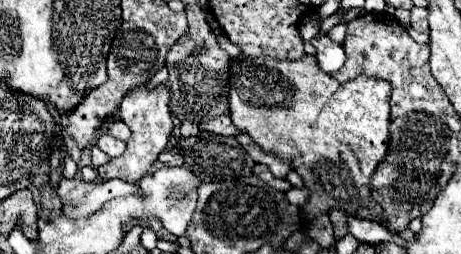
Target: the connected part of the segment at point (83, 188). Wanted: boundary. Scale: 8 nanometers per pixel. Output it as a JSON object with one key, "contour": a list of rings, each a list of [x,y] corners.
{"contour":[[[61,177],[57,187],[59,197],[63,199],[63,215],[65,217],[87,217],[95,211],[99,211],[107,201],[117,197],[145,197],[141,193],[139,183],[129,183],[121,179],[109,179],[109,181],[97,181],[89,183],[83,179],[65,179]]]}

